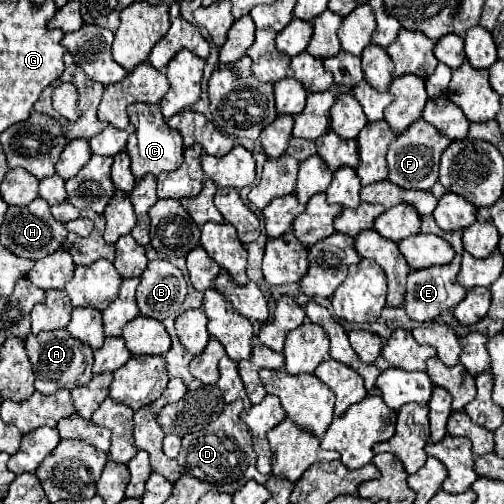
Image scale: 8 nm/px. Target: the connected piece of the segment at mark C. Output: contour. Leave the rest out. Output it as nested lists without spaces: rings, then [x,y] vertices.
[[[135,103],[127,107],[129,121],[135,127],[135,131],[129,135],[127,143],[127,153],[131,157],[131,173],[135,179],[141,179],[145,175],[161,175],[179,169],[183,163],[183,139],[181,135],[167,127],[163,115],[159,113],[159,105],[145,105],[145,103]]]

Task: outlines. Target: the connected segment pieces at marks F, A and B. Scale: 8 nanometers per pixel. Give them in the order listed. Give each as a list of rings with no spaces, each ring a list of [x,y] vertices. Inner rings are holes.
[[[415,121],[403,137],[397,137],[387,151],[387,163],[389,163],[389,181],[403,187],[403,189],[423,189],[429,191],[437,183],[437,171],[439,171],[439,157],[441,153],[451,145],[447,137],[443,137],[431,123],[427,121]]]
[[[65,329],[63,331],[47,331],[39,335],[29,335],[25,339],[25,349],[35,373],[35,389],[43,395],[53,395],[59,389],[73,389],[87,385],[93,377],[93,351],[91,347],[73,339]]]
[[[149,261],[137,287],[137,305],[143,317],[163,321],[175,315],[185,301],[187,283],[183,273],[169,261]]]

